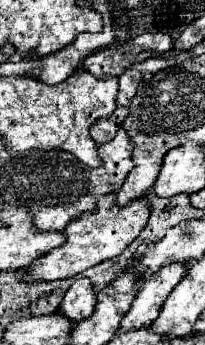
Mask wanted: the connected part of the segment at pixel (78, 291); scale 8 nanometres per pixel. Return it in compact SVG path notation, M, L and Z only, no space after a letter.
M77 279L69 291L65 293L57 313L73 323L79 323L83 319L87 319L93 309L95 309L95 303L97 303L97 297L95 297L95 291L91 289L91 281L89 279Z

